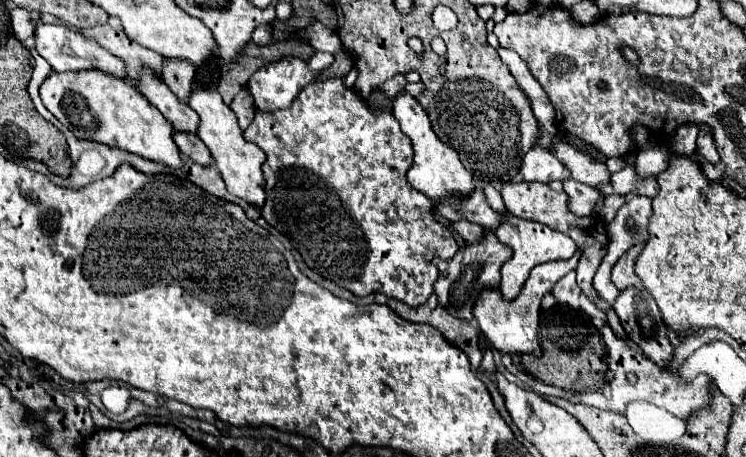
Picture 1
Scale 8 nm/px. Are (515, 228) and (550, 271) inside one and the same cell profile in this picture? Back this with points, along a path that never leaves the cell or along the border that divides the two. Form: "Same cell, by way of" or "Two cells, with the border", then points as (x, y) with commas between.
Two cells, with the border (498, 289), (500, 295), (503, 296), (503, 300), (514, 300), (523, 289), (529, 274), (535, 266), (545, 262), (568, 260), (575, 254), (577, 249)

